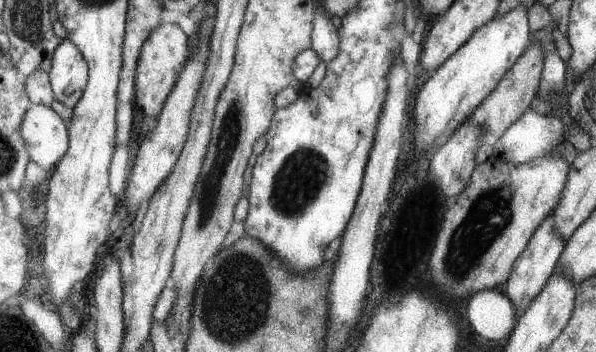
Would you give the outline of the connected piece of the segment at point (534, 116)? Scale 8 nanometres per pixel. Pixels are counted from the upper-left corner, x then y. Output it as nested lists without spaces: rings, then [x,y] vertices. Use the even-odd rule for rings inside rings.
[[[532,109],[512,126],[506,128],[500,138],[492,141],[493,157],[502,157],[512,164],[542,157],[563,142],[562,121],[556,117],[543,117]]]

